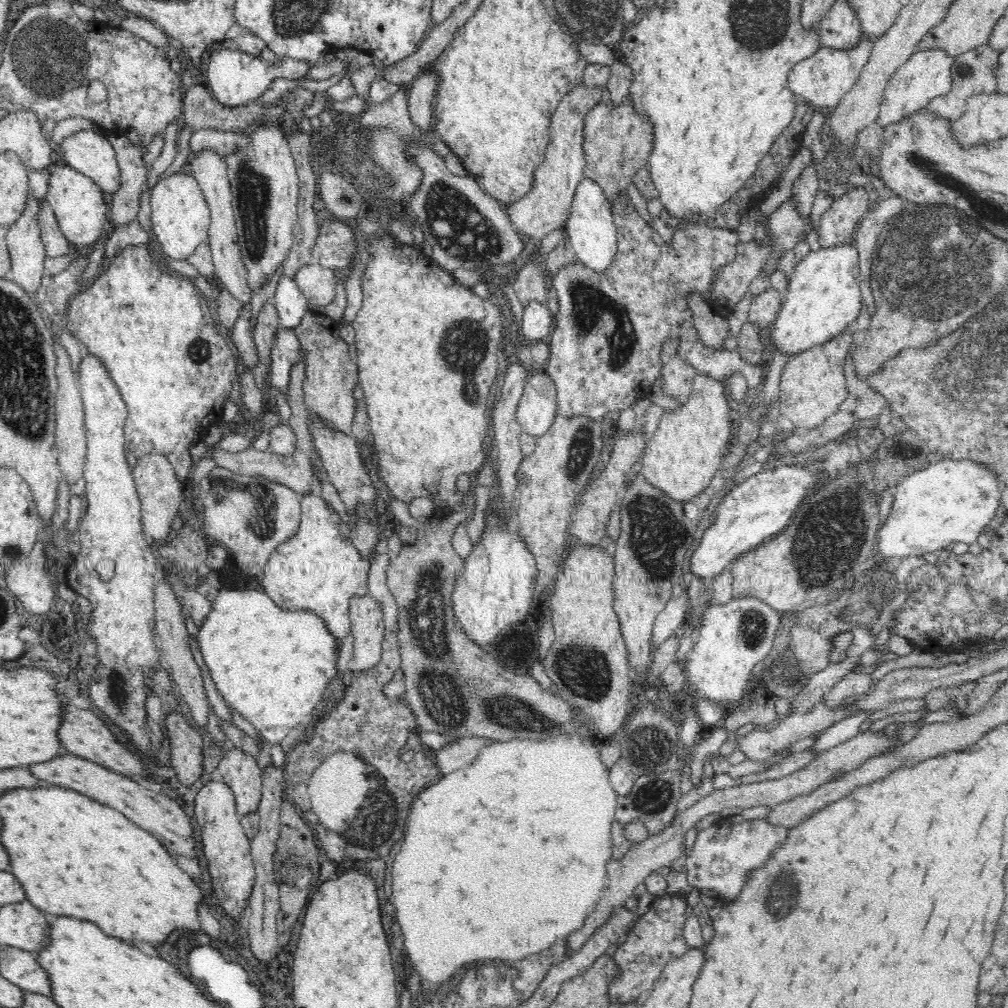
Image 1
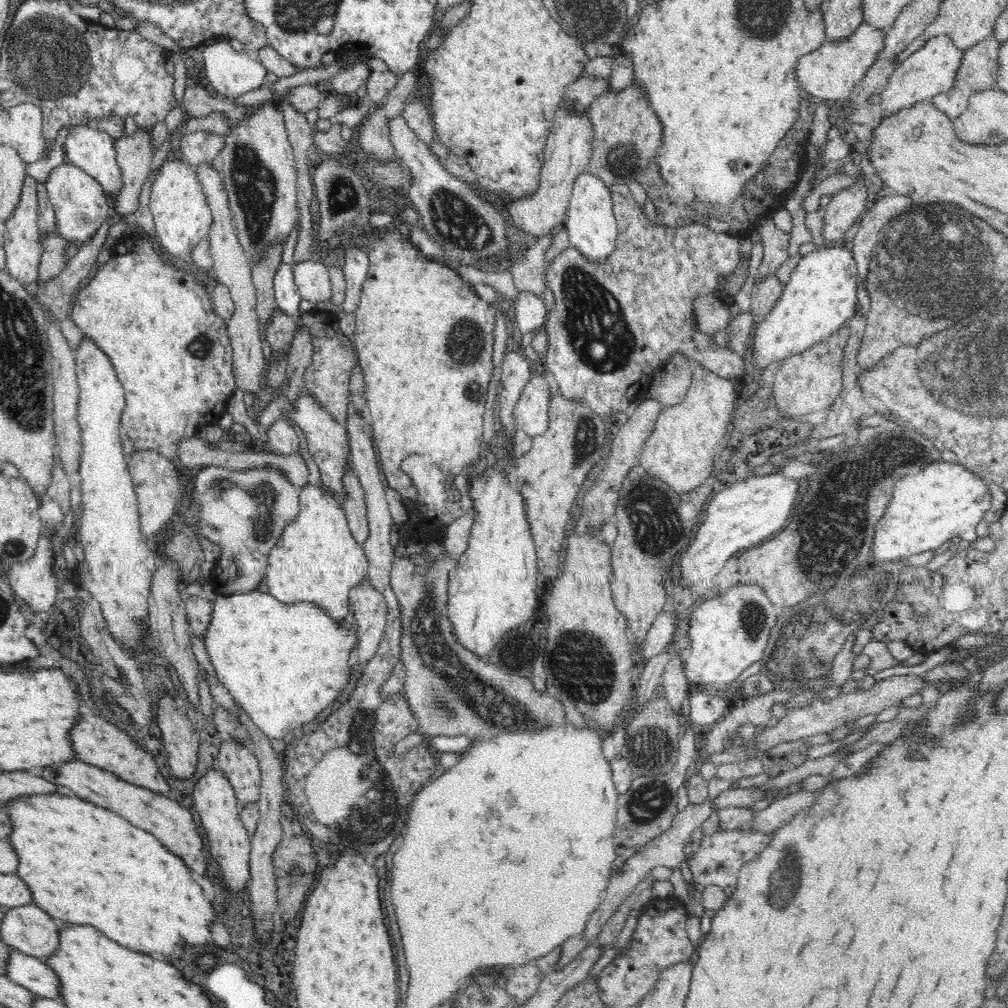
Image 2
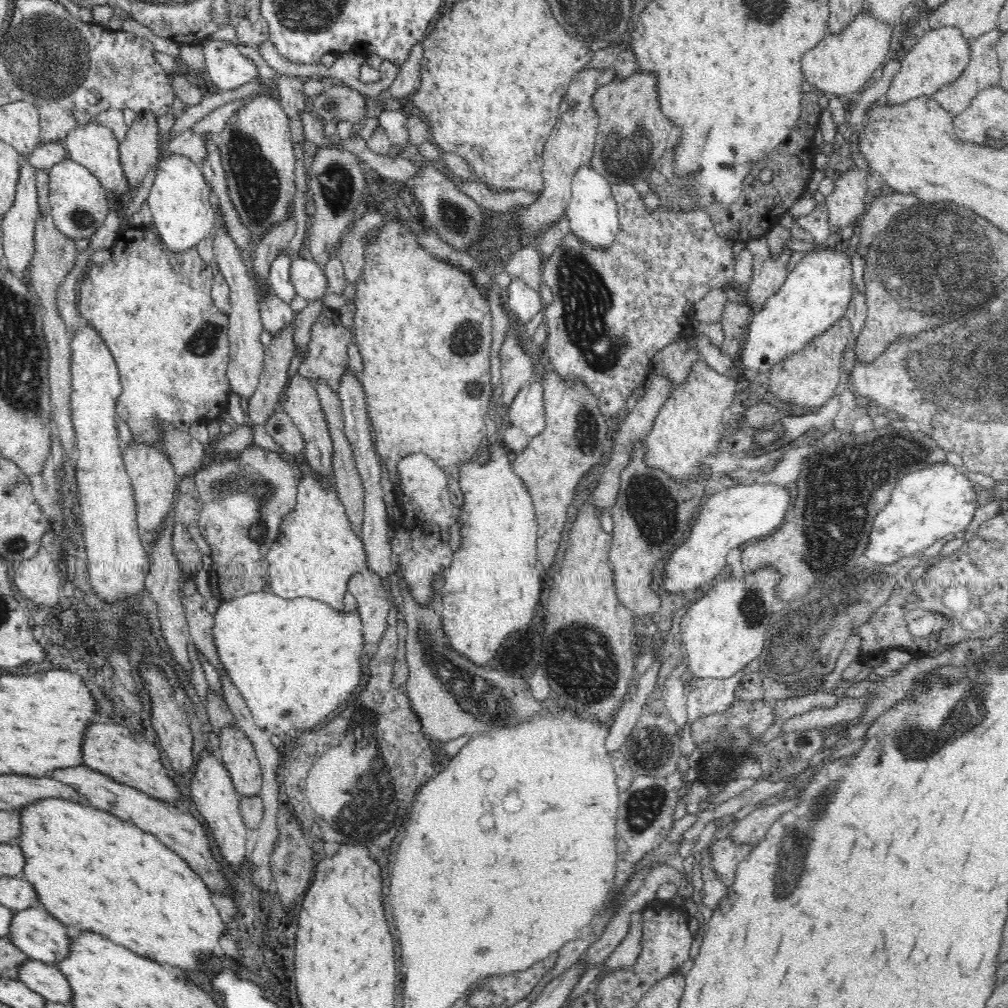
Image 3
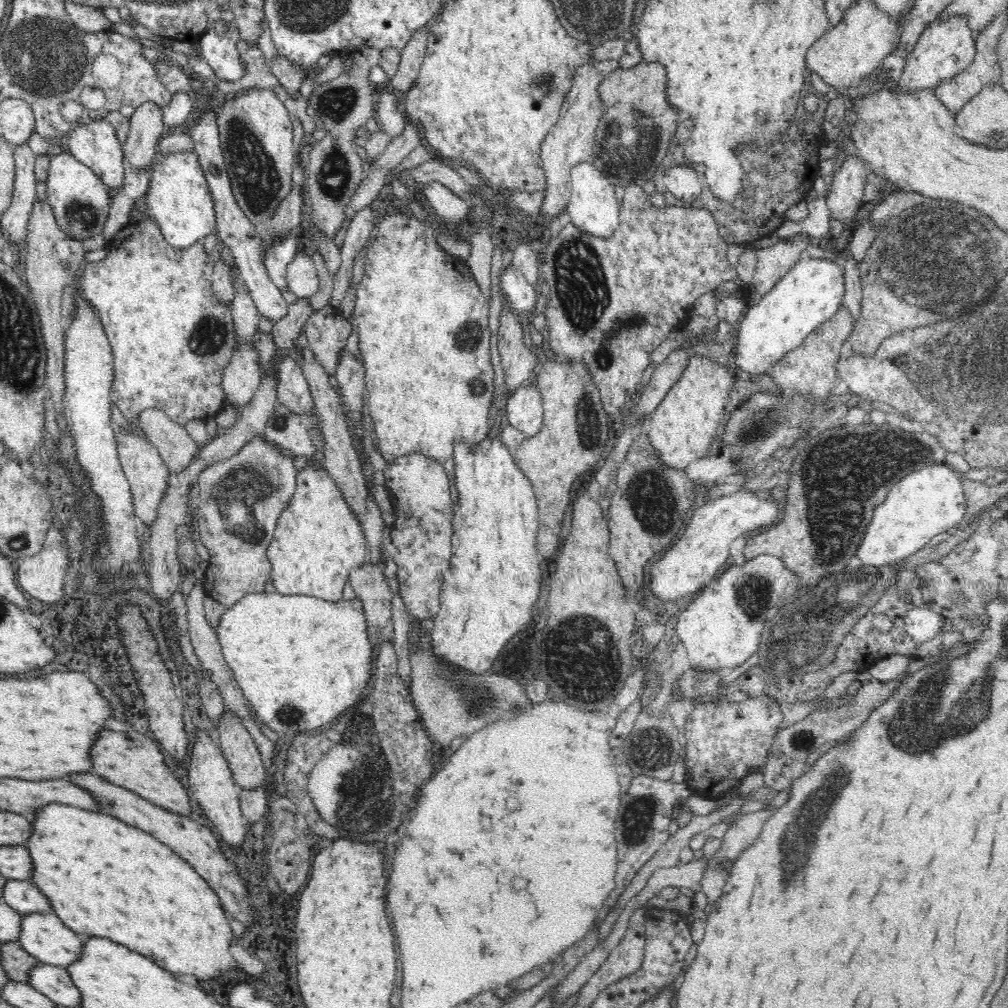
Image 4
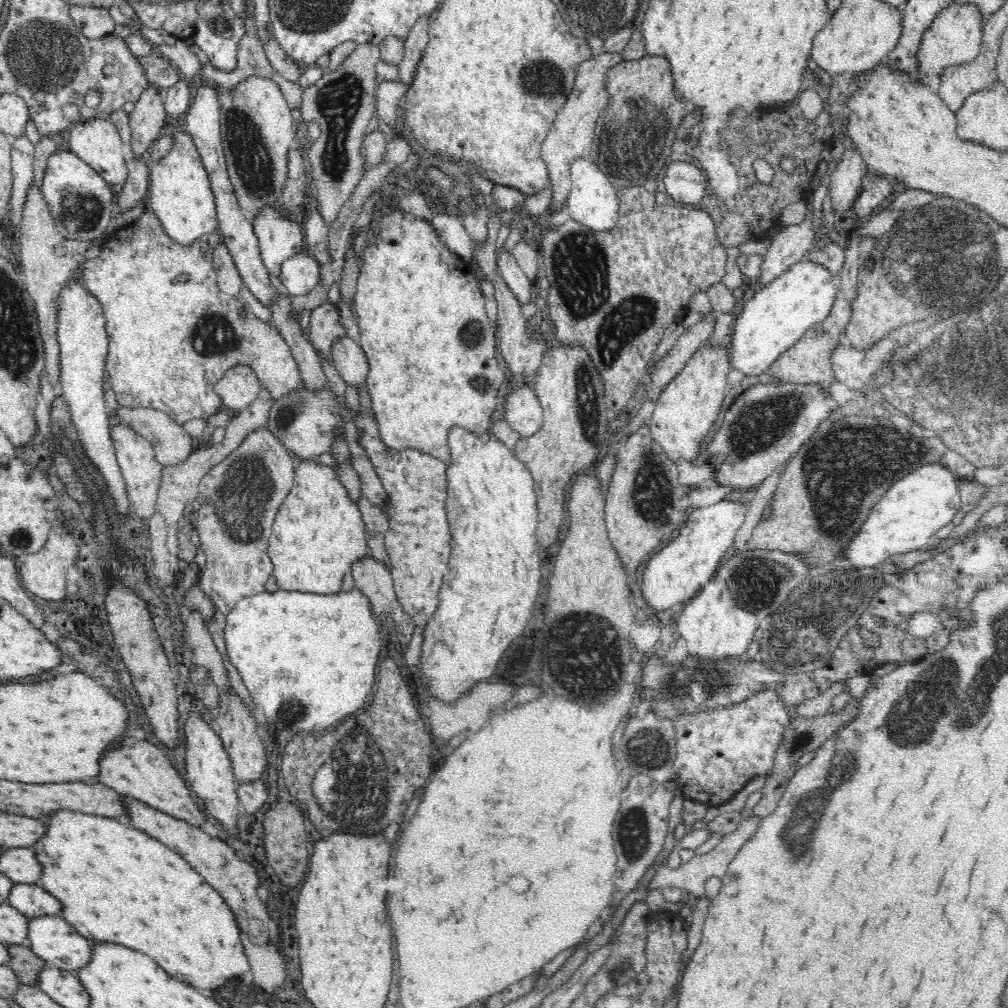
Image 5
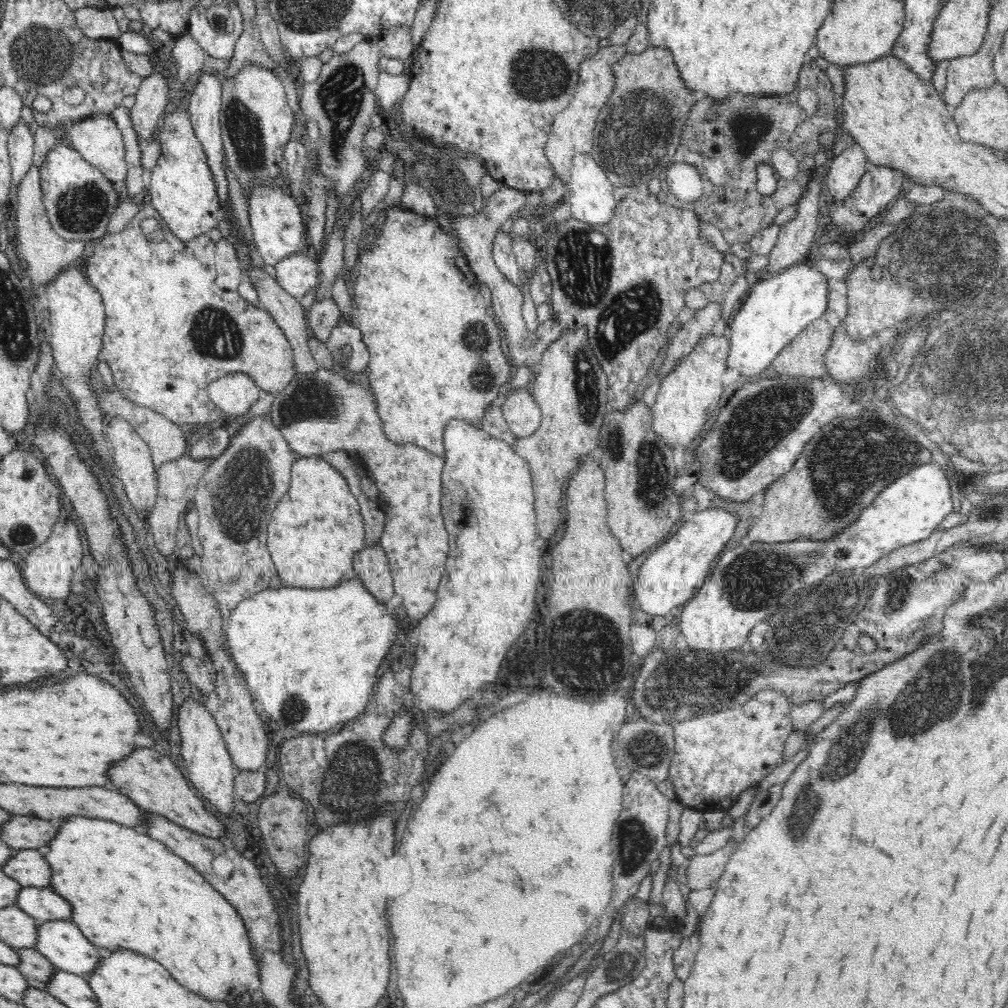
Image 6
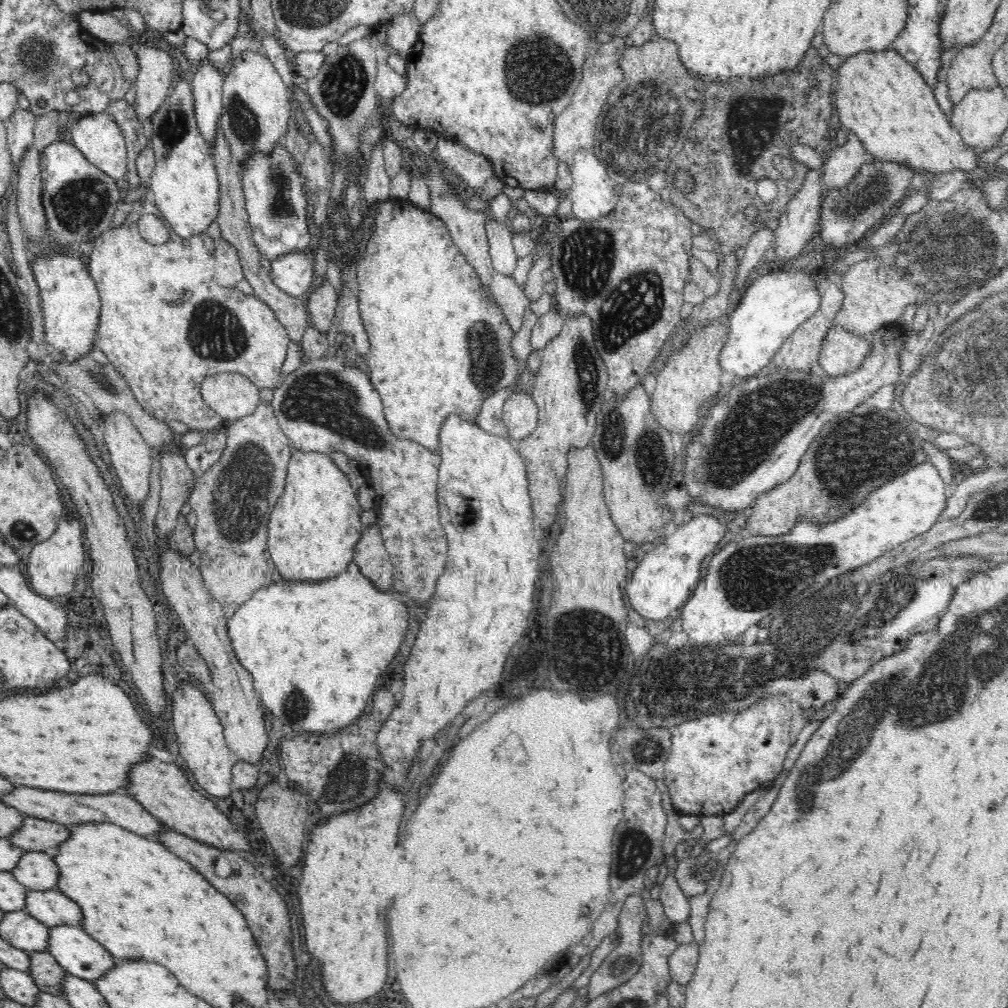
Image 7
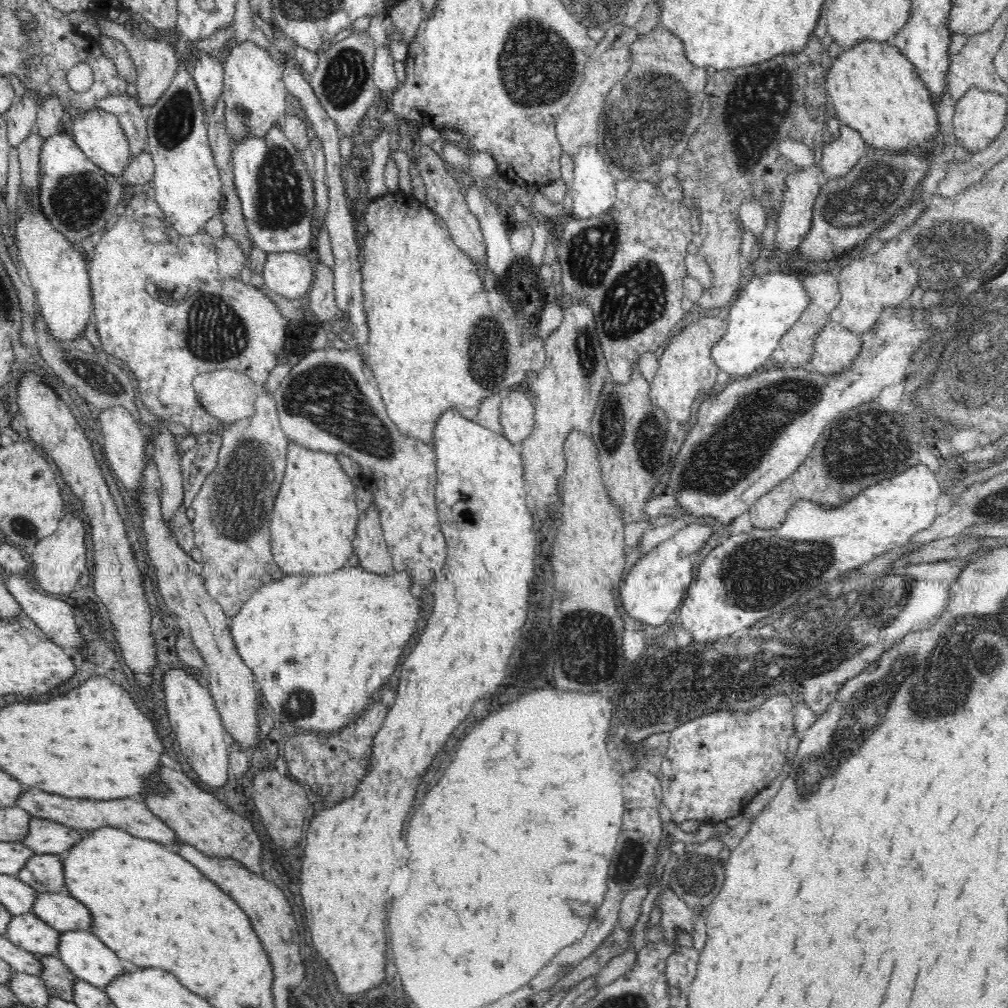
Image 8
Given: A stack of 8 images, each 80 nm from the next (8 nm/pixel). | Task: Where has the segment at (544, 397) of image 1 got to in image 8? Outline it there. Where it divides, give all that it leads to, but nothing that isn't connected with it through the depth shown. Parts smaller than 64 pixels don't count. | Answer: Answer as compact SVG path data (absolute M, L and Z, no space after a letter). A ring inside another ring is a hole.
M524 387L511 389L503 395L499 408L501 433L510 443L520 442L532 432L535 408Z

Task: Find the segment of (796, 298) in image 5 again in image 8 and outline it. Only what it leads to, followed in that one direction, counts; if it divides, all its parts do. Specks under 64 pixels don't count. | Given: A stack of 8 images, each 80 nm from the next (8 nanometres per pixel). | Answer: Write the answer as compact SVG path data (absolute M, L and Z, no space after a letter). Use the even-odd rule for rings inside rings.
M797 272L764 274L750 280L737 300L729 305L728 326L724 336L712 347L712 358L720 371L731 376L749 376L771 363L779 340L802 316L811 303L803 277Z

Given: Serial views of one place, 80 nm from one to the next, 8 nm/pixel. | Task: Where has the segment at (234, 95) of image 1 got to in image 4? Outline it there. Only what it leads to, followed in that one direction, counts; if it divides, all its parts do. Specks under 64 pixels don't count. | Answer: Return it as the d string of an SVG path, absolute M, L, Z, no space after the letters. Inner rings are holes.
M210 28L199 38L201 53L218 80L236 82L246 74L246 63L238 53L238 40L238 30L218 36L216 28Z

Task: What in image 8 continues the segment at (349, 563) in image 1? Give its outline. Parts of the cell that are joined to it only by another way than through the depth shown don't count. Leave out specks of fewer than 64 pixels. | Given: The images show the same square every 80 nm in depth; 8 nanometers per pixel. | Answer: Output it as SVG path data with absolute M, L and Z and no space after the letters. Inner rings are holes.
M288 443L287 467L270 520L271 551L285 575L321 575L347 566L359 523L354 488L335 455Z

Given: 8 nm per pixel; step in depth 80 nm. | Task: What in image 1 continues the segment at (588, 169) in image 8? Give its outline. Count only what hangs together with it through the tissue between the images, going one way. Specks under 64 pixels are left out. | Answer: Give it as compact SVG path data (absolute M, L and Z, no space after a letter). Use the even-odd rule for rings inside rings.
M583 179L576 189L570 214L564 226L565 234L578 260L596 272L604 272L614 260L617 251L617 230L611 214L611 204L602 187L594 180Z

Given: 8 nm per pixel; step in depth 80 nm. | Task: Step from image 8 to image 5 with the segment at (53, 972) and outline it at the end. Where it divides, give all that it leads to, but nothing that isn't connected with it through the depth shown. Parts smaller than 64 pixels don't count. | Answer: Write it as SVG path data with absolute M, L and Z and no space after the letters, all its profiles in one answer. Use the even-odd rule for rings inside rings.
M22 944L6 945L8 949L8 966L18 977L18 982L35 985L38 972L46 965L28 946Z

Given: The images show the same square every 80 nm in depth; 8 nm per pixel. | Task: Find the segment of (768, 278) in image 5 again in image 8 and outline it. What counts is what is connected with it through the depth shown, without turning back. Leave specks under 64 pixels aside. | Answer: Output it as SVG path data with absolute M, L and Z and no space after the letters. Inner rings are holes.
M816 165L808 168L800 168L799 173L791 173L786 176L787 191L784 192L784 205L776 224L775 244L778 249L786 253L798 252L800 243L811 231L814 220L814 203L818 198L823 185L822 173Z

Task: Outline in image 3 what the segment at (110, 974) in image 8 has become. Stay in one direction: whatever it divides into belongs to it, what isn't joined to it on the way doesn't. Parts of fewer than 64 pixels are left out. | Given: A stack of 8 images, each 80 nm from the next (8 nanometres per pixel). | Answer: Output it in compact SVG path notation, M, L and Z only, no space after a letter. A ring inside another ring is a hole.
M39 904L24 910L13 911L7 936L27 958L55 964L58 960L69 956L70 937L68 936L70 934L70 929L67 929Z

